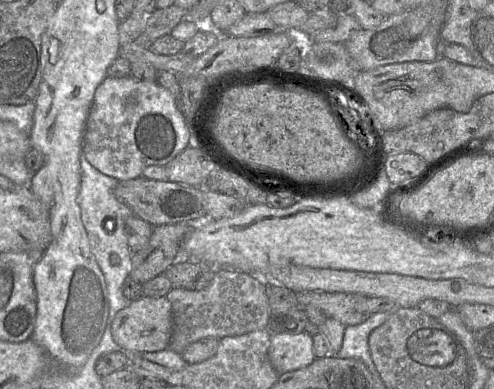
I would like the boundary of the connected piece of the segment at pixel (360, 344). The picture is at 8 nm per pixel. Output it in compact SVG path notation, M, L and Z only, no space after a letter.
M396 305L394 310L372 314L361 324L346 326L343 344L336 356L341 359L359 359L371 373L374 373L376 368L371 359L369 336L374 329L381 326L398 309L399 306Z

